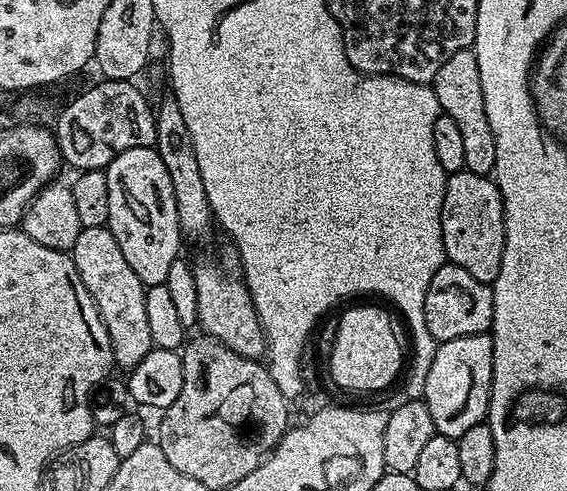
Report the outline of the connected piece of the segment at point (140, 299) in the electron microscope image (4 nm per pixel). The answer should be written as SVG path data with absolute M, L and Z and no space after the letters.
M106 226L81 228L79 239L75 239L73 244L71 256L79 271L79 279L83 279L83 287L87 287L103 319L103 327L107 327L114 366L122 371L134 369L153 350L145 306L147 286L141 282L139 275L135 275L135 271L131 271L119 243L115 243L115 235L111 235Z

